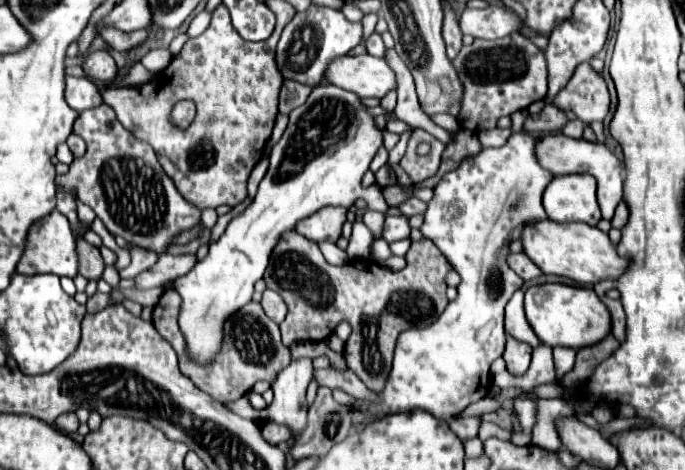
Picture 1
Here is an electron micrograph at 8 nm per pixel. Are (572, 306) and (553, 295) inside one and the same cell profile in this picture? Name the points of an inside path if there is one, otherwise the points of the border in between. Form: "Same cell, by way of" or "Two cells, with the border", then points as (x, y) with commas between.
Same cell, by way of (564, 309)

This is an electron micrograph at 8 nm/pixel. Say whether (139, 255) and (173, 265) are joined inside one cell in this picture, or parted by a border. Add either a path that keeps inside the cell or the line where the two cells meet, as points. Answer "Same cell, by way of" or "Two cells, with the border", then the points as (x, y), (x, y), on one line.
Two cells, with the border (134, 279), (136, 278), (136, 275), (141, 274), (141, 272), (146, 272), (148, 269), (151, 269), (158, 262), (159, 255)

